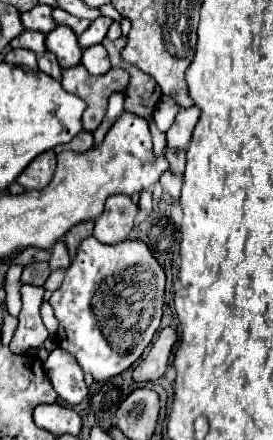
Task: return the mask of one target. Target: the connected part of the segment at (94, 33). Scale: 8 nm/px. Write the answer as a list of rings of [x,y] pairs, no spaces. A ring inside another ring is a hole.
[[[102,16],[102,18],[94,20],[94,22],[88,26],[88,30],[78,36],[80,48],[90,48],[90,46],[102,42],[104,36],[106,36],[106,32],[108,32],[108,26],[110,26],[110,24],[112,24],[112,20],[110,20],[108,16]]]

